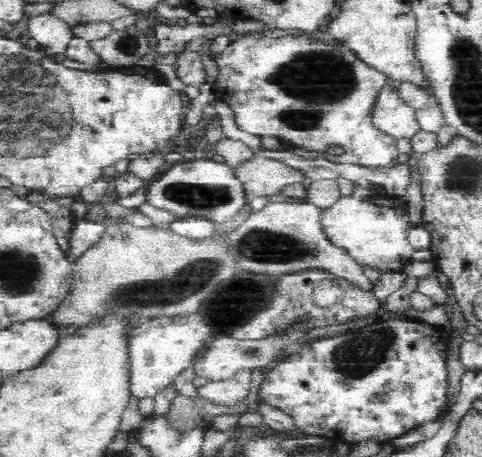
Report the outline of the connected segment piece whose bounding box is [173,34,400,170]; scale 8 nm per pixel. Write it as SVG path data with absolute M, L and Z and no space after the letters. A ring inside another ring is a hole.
M248 34L242 38L233 37L223 52L213 54L208 51L203 60L201 53L204 52L183 49L174 55L178 80L185 87L199 87L210 75L206 71L217 68L218 76L211 84L214 90L224 94L224 102L234 112L234 120L242 132L260 138L273 136L291 147L319 152L320 157L334 164L354 164L369 170L392 166L400 156L397 138L376 128L372 122L374 107L380 91L389 82L389 76L360 60L348 47L336 48L336 45L310 38L264 38L262 35Z

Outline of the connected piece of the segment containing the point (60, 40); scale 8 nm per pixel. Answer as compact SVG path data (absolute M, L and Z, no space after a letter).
M51 13L32 16L28 20L28 31L40 46L46 48L50 57L63 57L68 42L74 37L72 26Z

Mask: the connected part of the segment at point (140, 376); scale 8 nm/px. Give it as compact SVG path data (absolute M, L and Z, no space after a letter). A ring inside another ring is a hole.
M194 312L144 320L132 329L129 346L132 398L138 398L139 401L144 398L155 399L160 392L173 385L174 378L196 362L202 347L206 347L210 340L216 338L210 326L212 324L204 322L204 318Z

